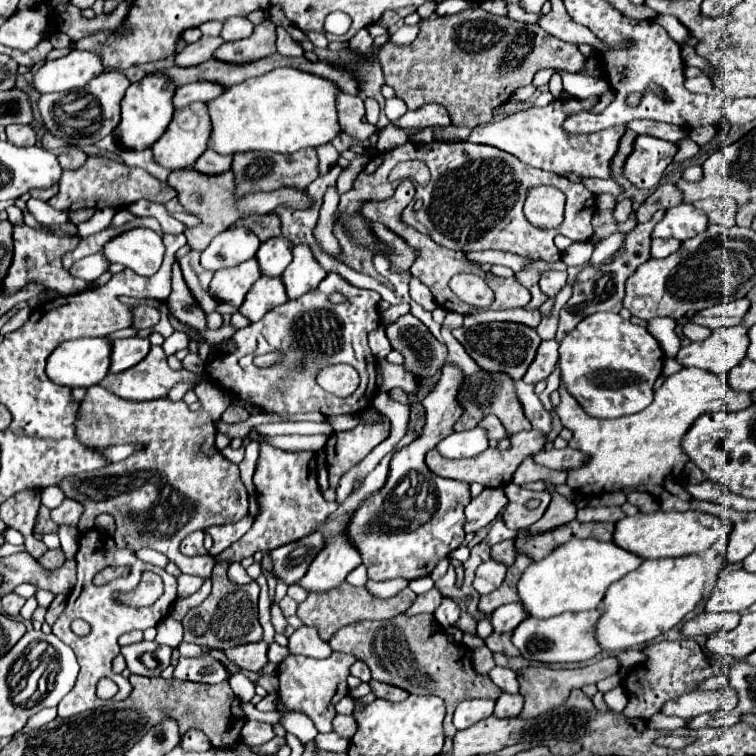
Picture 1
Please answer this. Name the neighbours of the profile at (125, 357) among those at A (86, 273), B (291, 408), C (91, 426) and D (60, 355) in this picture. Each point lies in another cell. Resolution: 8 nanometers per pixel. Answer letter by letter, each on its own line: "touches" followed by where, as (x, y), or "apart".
A: apart
B: apart
C: apart
D: touches (109, 355)

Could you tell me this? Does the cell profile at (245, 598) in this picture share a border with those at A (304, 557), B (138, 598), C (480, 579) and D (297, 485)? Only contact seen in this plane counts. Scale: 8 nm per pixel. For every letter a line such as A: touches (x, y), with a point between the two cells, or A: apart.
A: apart
B: apart
C: apart
D: touches (224, 559)

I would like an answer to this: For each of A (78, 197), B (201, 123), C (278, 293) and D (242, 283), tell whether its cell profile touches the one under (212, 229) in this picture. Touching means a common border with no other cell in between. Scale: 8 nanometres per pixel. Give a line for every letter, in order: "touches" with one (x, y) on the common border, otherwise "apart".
A: touches (173, 188)
B: touches (181, 169)
C: apart
D: apart

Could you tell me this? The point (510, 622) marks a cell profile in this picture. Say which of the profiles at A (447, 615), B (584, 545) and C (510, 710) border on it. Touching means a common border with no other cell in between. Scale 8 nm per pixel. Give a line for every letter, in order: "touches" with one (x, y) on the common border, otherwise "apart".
A: apart
B: touches (522, 607)
C: apart

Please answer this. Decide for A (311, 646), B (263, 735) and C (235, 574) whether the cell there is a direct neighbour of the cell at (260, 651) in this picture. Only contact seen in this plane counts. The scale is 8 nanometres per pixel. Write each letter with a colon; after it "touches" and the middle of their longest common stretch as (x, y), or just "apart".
A: apart
B: apart
C: apart

